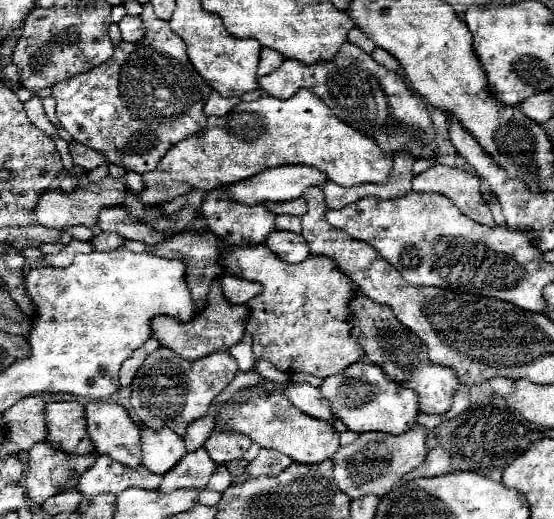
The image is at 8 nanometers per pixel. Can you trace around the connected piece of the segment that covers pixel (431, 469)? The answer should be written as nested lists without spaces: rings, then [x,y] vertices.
[[[432,448],[426,456],[426,460],[412,472],[406,474],[406,480],[412,478],[432,478],[432,476],[442,476],[452,472],[452,460],[450,460],[450,452],[444,448]]]

